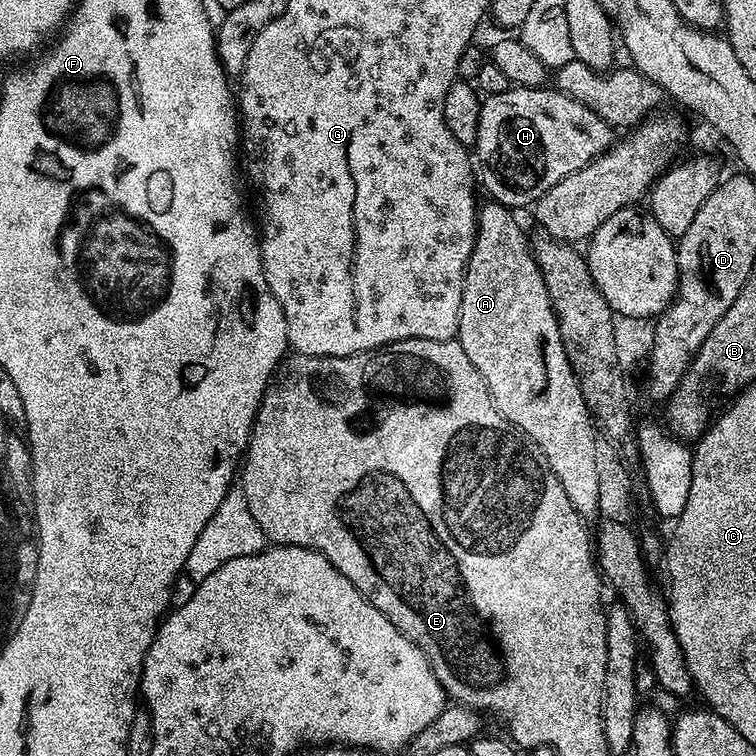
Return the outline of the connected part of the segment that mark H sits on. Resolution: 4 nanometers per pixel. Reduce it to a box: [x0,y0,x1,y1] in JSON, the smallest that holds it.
[474,86,613,210]

